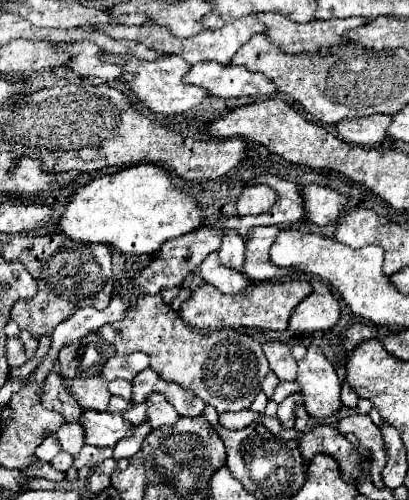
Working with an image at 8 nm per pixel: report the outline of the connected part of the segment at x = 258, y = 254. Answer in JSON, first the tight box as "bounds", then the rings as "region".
{"bounds":[245,227,301,281],"region":[[[255,227],[251,231],[251,241],[245,243],[245,273],[253,281],[281,281],[283,277],[291,277],[301,273],[301,269],[285,269],[271,263],[269,249],[277,239],[281,227]]]}

